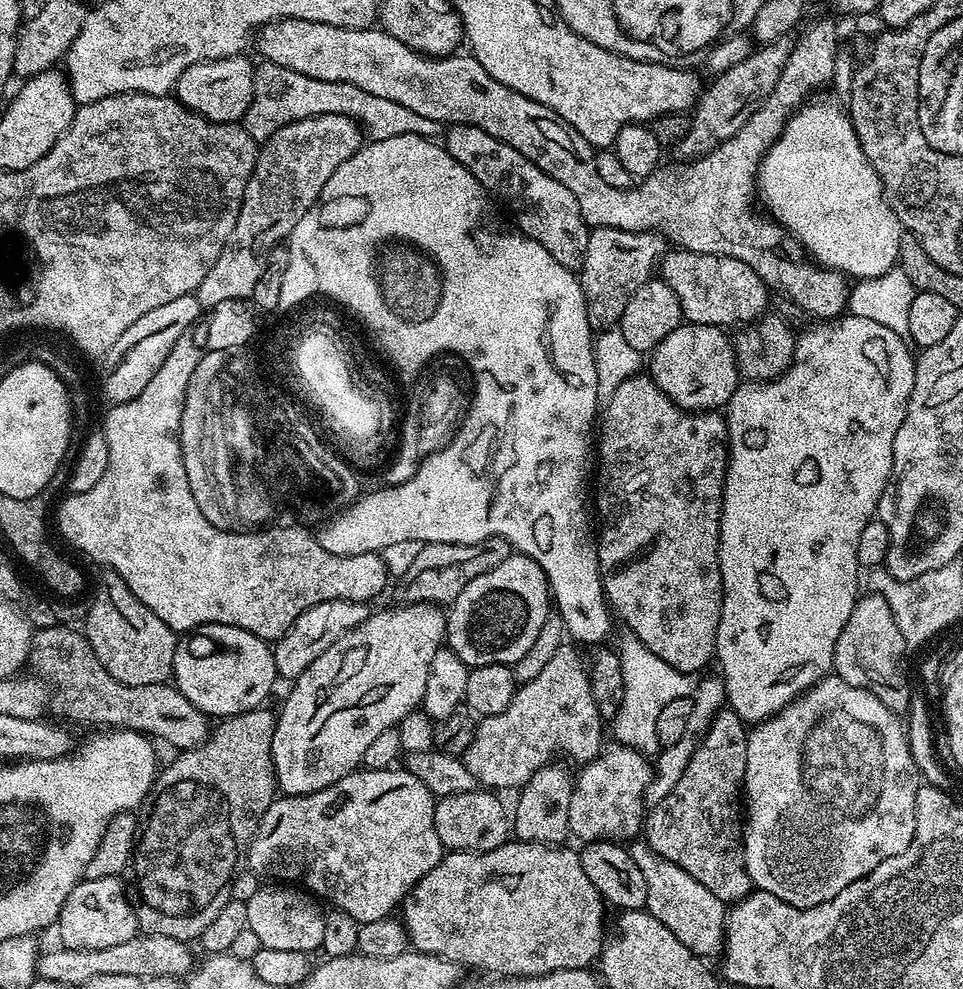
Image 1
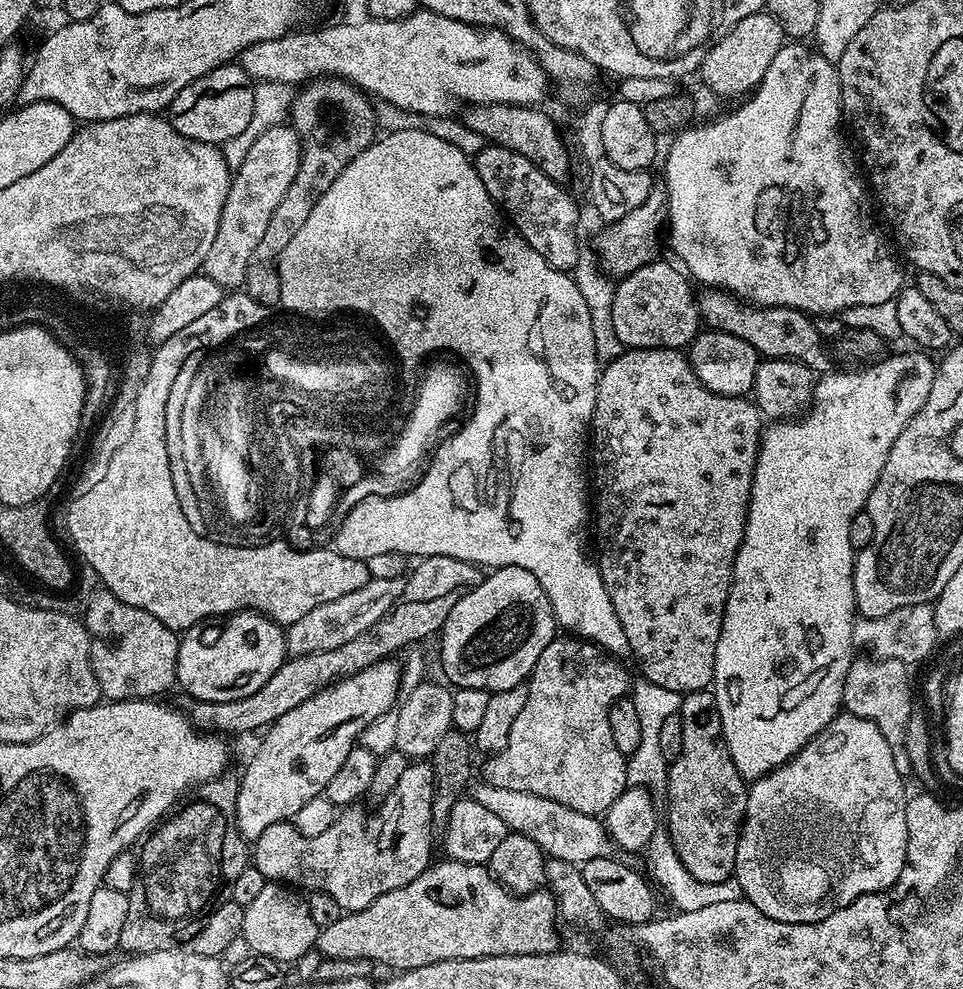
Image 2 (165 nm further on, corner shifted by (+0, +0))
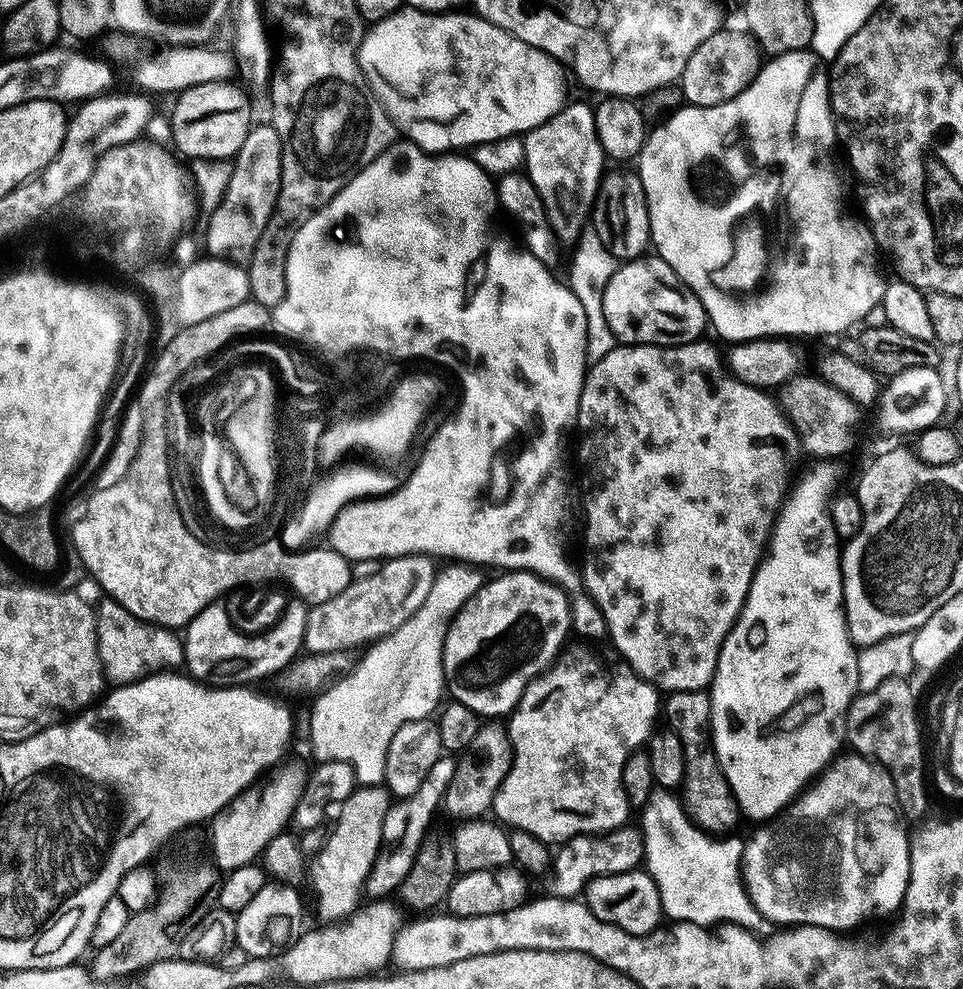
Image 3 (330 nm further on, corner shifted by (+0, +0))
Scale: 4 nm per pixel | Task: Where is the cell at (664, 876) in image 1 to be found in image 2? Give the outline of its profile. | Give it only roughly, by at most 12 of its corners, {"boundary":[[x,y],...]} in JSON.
{"boundary":[[487,782],[471,799],[562,864],[613,855],[600,816]]}

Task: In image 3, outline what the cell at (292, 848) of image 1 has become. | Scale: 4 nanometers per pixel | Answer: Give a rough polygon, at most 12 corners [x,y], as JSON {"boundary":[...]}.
{"boundary":[[441,755],[384,819],[367,895],[388,898],[410,870],[454,778]]}

